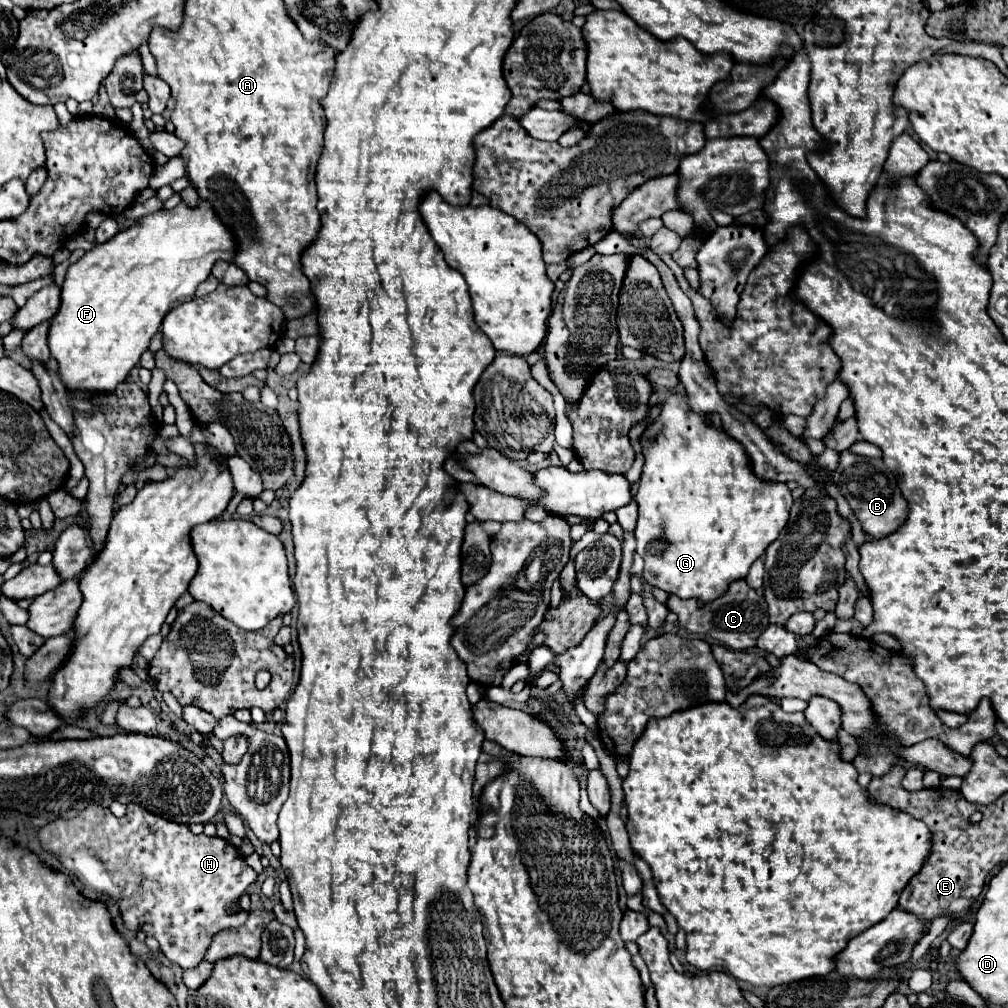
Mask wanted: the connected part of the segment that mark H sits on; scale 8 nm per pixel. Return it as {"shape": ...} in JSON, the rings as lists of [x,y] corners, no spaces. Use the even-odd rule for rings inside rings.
{"shape":[[[137,802],[127,804],[127,814],[123,818],[115,818],[109,808],[101,804],[91,804],[73,820],[55,820],[51,824],[45,824],[37,830],[37,836],[43,844],[43,850],[55,852],[59,862],[69,870],[73,870],[71,854],[75,850],[89,850],[107,866],[113,876],[119,874],[119,898],[115,900],[119,904],[125,928],[133,932],[143,930],[147,936],[157,938],[161,952],[181,968],[195,968],[203,960],[203,954],[215,932],[237,928],[247,918],[247,912],[239,906],[239,898],[247,886],[257,880],[257,872],[245,862],[241,852],[229,840],[205,834],[195,836],[189,826],[151,814]],[[229,906],[237,906],[237,912],[229,914]]]}

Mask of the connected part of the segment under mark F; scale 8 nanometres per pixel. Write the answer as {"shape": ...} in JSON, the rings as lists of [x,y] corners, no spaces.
{"shape":[[[209,202],[199,204],[201,206],[197,208],[179,204],[173,210],[147,214],[131,228],[115,234],[105,244],[97,244],[93,250],[85,252],[81,260],[69,266],[61,288],[61,306],[49,320],[47,344],[51,358],[59,364],[57,374],[65,384],[69,402],[75,410],[95,414],[101,404],[93,400],[103,394],[113,394],[113,390],[127,380],[129,372],[139,364],[141,354],[149,348],[153,334],[159,332],[163,316],[171,306],[183,298],[193,298],[197,286],[211,274],[215,260],[233,260],[233,234],[221,224]]]}

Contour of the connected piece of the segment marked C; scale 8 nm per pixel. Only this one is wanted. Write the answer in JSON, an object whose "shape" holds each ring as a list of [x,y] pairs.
{"shape":[[[745,580],[733,582],[723,596],[719,596],[717,600],[707,602],[703,606],[699,606],[699,600],[695,600],[695,598],[683,600],[683,598],[677,598],[675,594],[669,594],[667,606],[669,606],[669,610],[673,610],[677,614],[679,624],[685,630],[709,636],[709,638],[717,640],[719,644],[733,648],[733,650],[753,648],[761,630],[765,630],[769,626],[769,612],[765,606],[765,598],[759,596]]]}

